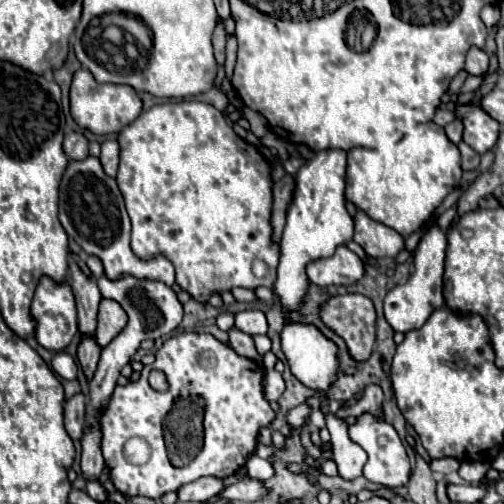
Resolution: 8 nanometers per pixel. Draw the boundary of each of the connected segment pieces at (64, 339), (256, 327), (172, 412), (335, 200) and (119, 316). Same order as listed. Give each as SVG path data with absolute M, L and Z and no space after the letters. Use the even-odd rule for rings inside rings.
M42 278L32 302L32 316L38 322L36 340L48 350L64 350L78 332L76 302L70 284L56 284Z
M244 310L244 312L236 314L234 328L242 330L250 336L256 336L256 334L266 334L268 324L266 324L266 318L260 310Z
M184 332L172 336L164 342L164 346L156 352L156 362L144 366L140 380L130 382L130 386L116 386L106 408L102 408L98 424L102 432L102 456L104 464L110 470L110 482L124 496L148 496L160 500L166 492L176 492L180 486L194 482L202 476L226 478L232 476L246 460L254 454L254 446L258 442L258 432L262 426L268 426L274 420L274 410L264 400L262 392L262 370L256 362L238 356L230 346L218 342L210 334ZM152 370L162 370L168 378L170 390L156 392L148 384L148 374ZM132 436L144 438L150 448L150 460L144 466L134 466L124 458L124 442Z
M336 148L318 152L306 166L302 166L296 172L296 192L288 208L288 218L280 240L282 254L278 264L278 280L274 284L274 292L278 294L282 310L286 314L300 310L304 306L304 298L310 288L306 266L314 260L332 256L338 246L352 240L354 222L346 210L344 172L346 172L346 150L336 150Z
M102 298L100 310L98 310L98 326L96 326L96 340L100 346L106 346L128 322L126 312L116 300Z

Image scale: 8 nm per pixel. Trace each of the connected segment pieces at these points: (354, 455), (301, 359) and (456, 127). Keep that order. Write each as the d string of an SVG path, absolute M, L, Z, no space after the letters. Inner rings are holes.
M326 414L326 428L332 436L332 448L334 448L334 462L338 464L338 472L342 478L352 480L362 476L362 468L366 464L364 450L350 440L348 436L348 422L344 418L338 418L336 414Z
M284 320L280 342L282 342L282 352L286 356L286 366L290 368L290 372L306 388L326 394L338 376L338 366L340 366L338 346L332 340L328 340L314 324L304 324L304 322L294 322L294 320Z
M452 120L444 130L446 130L446 136L448 136L450 142L458 144L458 142L462 140L462 130L464 130L464 128L462 128L462 122L460 122L460 120Z

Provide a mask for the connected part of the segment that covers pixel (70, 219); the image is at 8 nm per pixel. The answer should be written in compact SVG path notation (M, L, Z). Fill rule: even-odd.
M88 156L86 160L68 164L60 184L60 224L86 254L100 258L106 278L118 280L120 276L134 276L138 280L158 280L170 286L180 296L180 302L190 300L190 296L176 286L174 266L166 258L152 258L144 262L132 254L130 218L124 208L124 198L116 186L116 180L104 174L98 158Z

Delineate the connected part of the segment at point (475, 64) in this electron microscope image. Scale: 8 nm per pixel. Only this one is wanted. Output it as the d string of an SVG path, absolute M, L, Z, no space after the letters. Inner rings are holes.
M472 46L466 54L466 72L468 74L484 74L488 70L488 54L482 48Z

